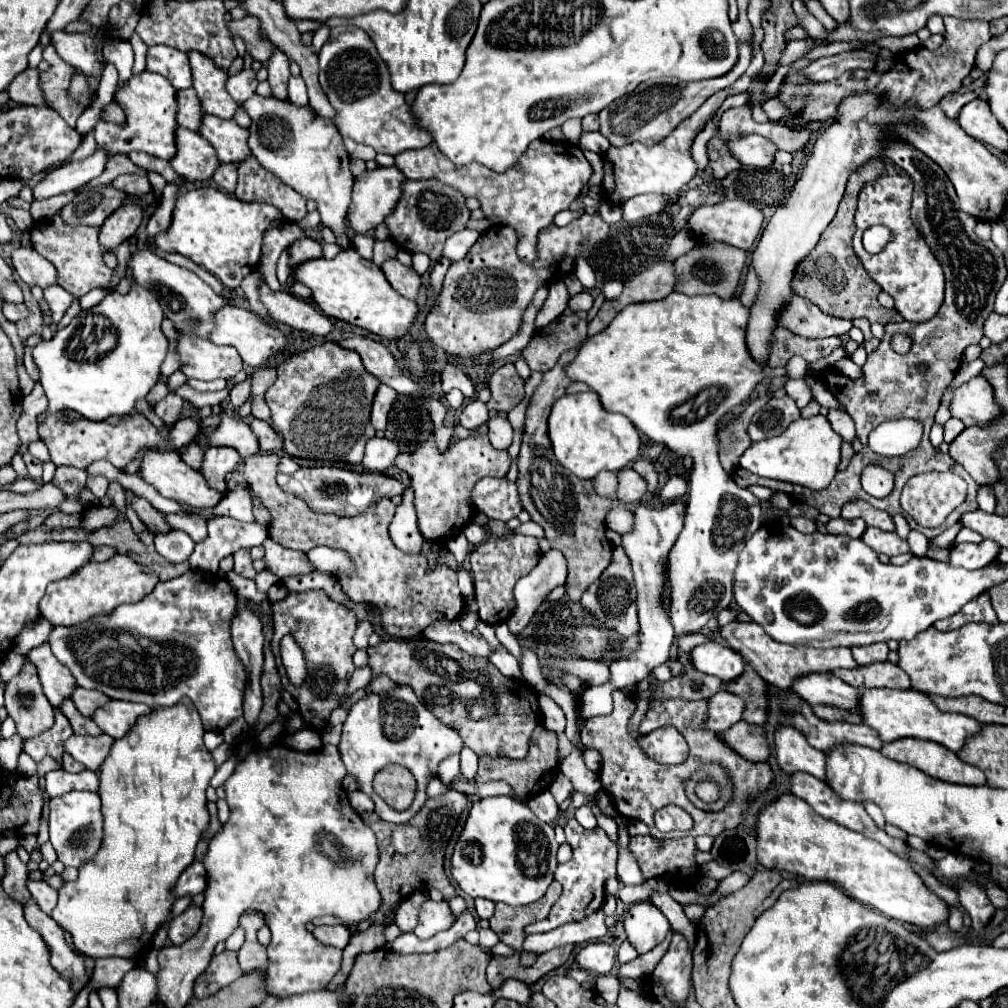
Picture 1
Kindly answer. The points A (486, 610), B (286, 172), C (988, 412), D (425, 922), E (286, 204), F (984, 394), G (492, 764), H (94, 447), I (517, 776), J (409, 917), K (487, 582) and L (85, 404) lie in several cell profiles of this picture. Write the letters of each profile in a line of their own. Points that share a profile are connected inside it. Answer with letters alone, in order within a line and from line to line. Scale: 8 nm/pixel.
A K
B
C F
D
E
G I
H
J
L

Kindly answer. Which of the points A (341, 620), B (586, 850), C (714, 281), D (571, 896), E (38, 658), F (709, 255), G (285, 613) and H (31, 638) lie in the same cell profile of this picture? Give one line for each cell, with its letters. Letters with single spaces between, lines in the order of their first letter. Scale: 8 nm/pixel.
A G
B D
C F
E
H

